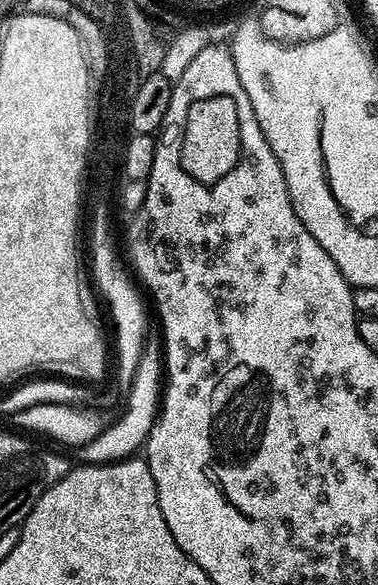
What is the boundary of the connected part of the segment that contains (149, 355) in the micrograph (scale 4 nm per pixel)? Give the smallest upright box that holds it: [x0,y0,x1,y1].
[76,328,166,465]

